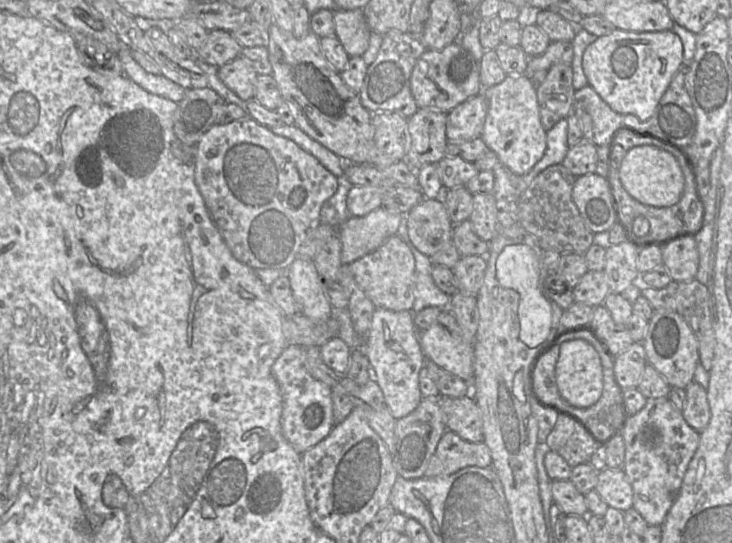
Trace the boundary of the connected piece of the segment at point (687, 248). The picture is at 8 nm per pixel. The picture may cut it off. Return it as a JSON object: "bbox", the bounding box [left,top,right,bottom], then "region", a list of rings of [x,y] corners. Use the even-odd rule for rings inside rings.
{"bbox":[661,235,699,280],"region":[[[682,235],[661,244],[663,265],[672,280],[695,279],[699,266],[699,253],[693,235]]]}

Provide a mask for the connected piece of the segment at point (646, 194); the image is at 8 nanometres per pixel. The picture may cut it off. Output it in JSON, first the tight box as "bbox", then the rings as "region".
{"bbox":[619,145,685,207],"region":[[[641,145],[627,152],[621,162],[619,177],[626,191],[642,204],[669,207],[676,204],[684,191],[685,179],[675,156],[652,145]]]}

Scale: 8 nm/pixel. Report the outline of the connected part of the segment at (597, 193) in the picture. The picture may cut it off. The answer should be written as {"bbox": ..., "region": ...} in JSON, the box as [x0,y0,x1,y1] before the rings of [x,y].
{"bbox":[572,173,618,234],"region":[[[589,173],[576,177],[572,197],[585,225],[594,234],[608,232],[618,222],[615,202],[605,176]]]}

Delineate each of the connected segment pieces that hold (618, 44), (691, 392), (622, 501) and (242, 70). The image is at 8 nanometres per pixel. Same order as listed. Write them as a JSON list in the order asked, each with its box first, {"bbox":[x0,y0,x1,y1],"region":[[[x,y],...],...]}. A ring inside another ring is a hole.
[{"bbox":[582,29,683,121],"region":[[[615,29],[598,37],[584,51],[582,68],[588,86],[592,87],[609,107],[620,115],[634,115],[641,121],[648,120],[669,87],[671,80],[683,68],[683,44],[680,37],[670,30],[659,32],[628,32]]]},{"bbox":[681,382,710,433],"region":[[[696,382],[686,388],[686,402],[681,410],[686,422],[698,433],[702,432],[710,421],[710,407],[707,390]]]},{"bbox":[594,467,633,512],"region":[[[606,467],[600,470],[594,489],[609,507],[622,512],[633,508],[633,490],[621,468]]]},{"bbox":[217,56,257,102],"region":[[[240,56],[217,70],[220,81],[244,102],[254,99],[257,75],[251,65]]]}]

